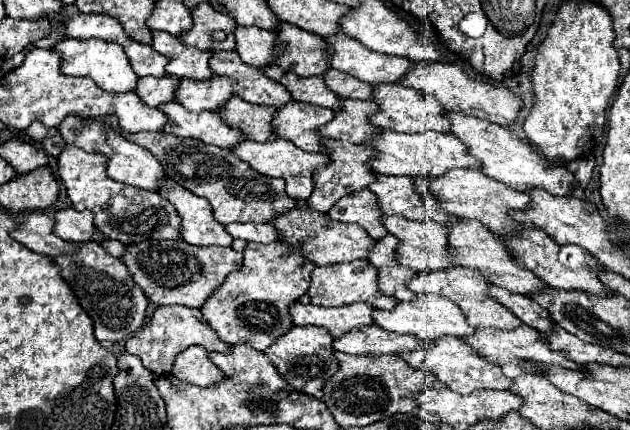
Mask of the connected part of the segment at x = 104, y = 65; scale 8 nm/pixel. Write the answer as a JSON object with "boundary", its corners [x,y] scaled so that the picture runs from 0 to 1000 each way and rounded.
{"boundary":[[[103,88],[100,98],[94,98],[87,107],[87,116],[94,116],[94,126],[100,130],[100,149],[97,149],[100,172],[141,177],[157,205],[163,205],[170,214],[208,214],[217,205],[221,177],[211,167],[205,135],[198,130],[192,102],[186,102],[186,98],[167,98],[167,93],[154,93],[154,88],[141,88],[141,93]]]}

